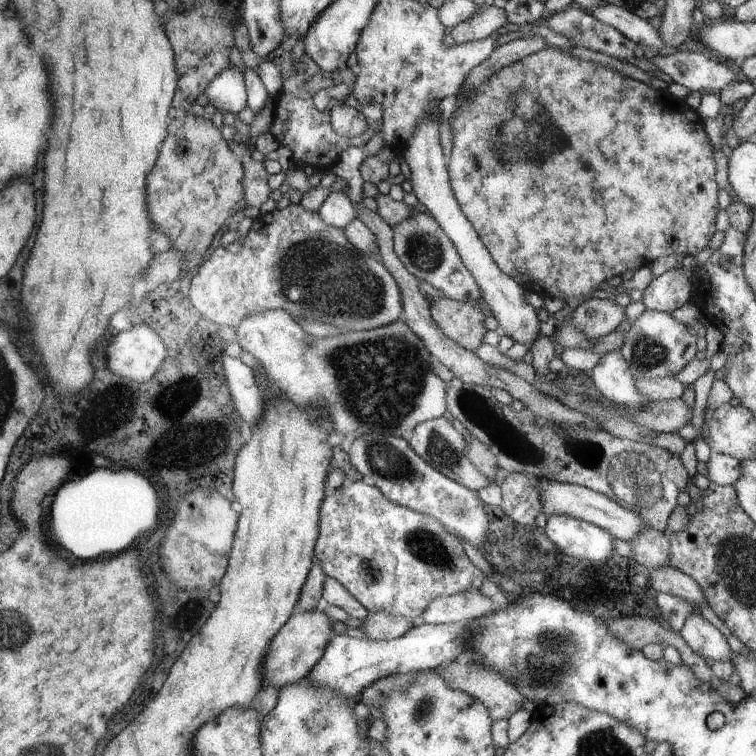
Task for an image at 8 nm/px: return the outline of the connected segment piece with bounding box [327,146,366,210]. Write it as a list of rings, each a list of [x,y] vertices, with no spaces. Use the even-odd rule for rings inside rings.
[[[350,146],[340,154],[339,160],[331,167],[327,175],[340,176],[348,183],[347,196],[354,204],[354,210],[358,206],[358,202],[361,202],[363,196],[363,178],[360,174],[360,166],[365,159],[363,148],[358,146]]]

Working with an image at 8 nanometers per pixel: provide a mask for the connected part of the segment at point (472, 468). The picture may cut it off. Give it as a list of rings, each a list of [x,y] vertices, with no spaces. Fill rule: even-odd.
[[[446,417],[434,418],[417,425],[412,432],[412,438],[407,439],[415,449],[420,458],[425,459],[440,474],[447,475],[448,478],[455,479],[457,483],[468,487],[470,490],[478,491],[488,485],[491,480],[484,475],[468,458],[468,443],[464,442],[462,434],[452,425]]]

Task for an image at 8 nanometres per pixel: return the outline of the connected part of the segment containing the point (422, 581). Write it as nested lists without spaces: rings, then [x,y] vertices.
[[[362,480],[348,481],[340,488],[328,490],[320,513],[320,536],[315,551],[324,574],[338,580],[361,604],[365,613],[382,612],[411,619],[420,616],[435,598],[477,591],[484,580],[484,574],[466,558],[460,540],[450,536],[441,522],[392,502],[379,487]]]

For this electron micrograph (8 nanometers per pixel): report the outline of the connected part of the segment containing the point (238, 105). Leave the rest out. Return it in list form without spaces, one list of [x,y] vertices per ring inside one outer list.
[[[234,65],[228,66],[207,86],[206,96],[210,104],[224,113],[233,112],[236,115],[244,110],[247,105],[247,85],[243,71]]]

